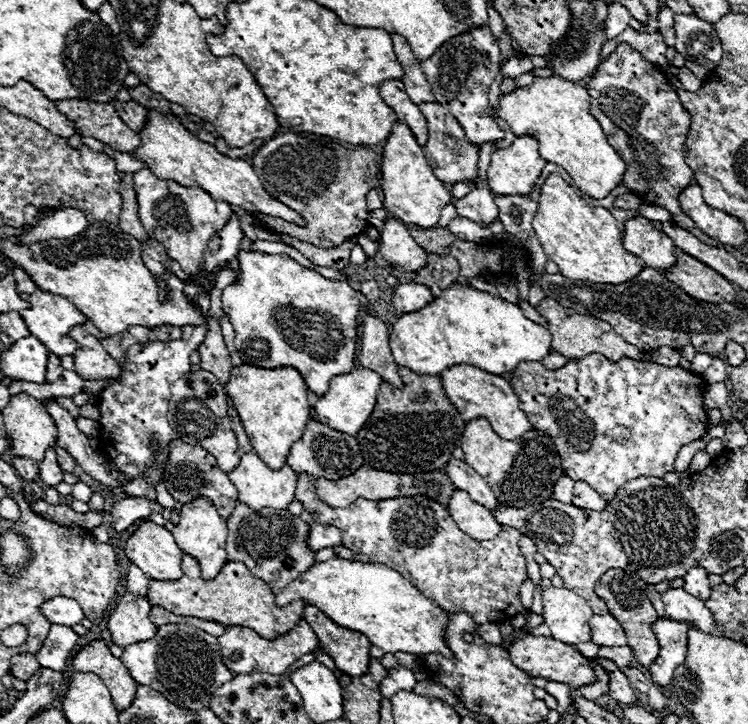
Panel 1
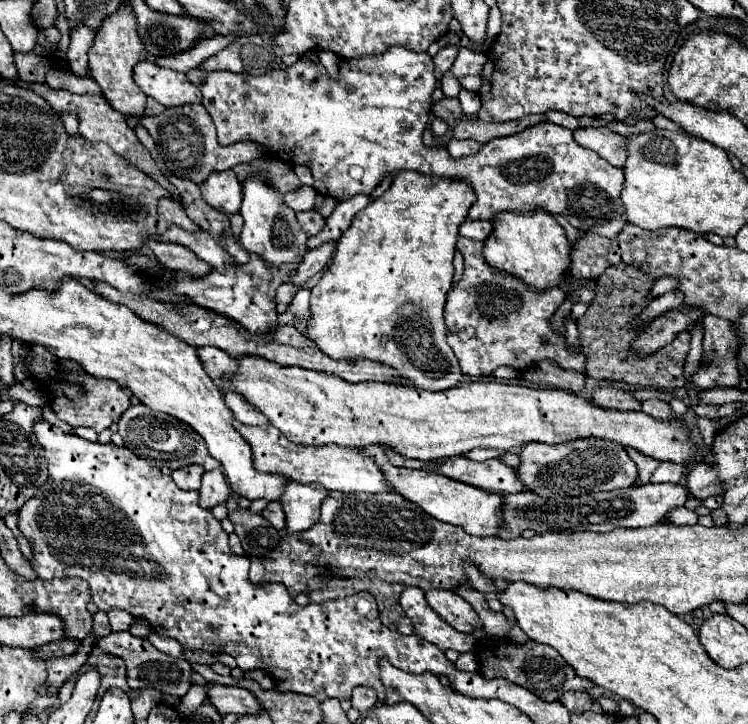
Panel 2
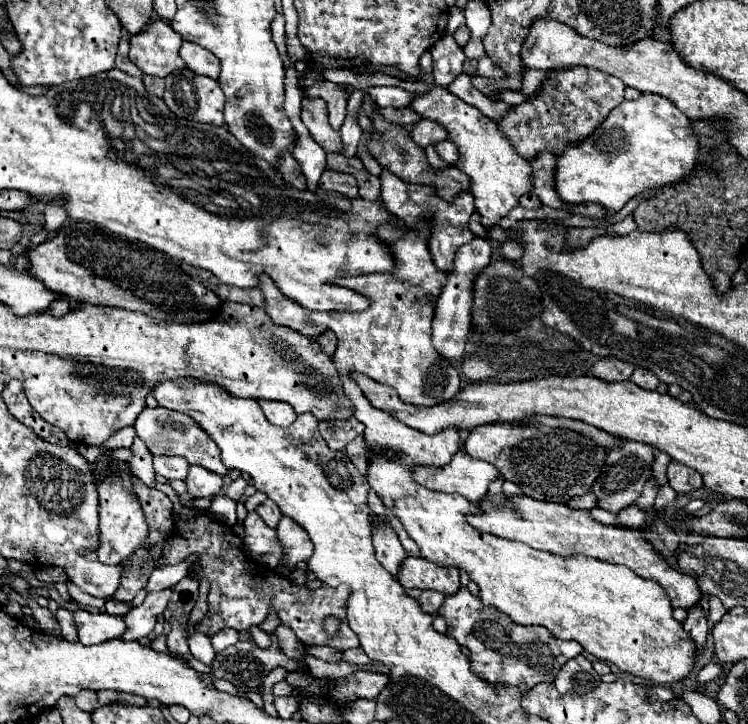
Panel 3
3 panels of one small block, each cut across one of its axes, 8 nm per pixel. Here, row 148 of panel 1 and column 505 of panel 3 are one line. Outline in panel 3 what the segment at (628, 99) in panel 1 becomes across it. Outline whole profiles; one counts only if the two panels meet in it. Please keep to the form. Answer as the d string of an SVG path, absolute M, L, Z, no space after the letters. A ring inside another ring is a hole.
M460 588L456 596L446 596L438 614L446 620L446 634L472 652L470 664L476 676L492 684L518 686L522 692L528 692L540 682L548 682L550 672L558 672L568 660L584 652L576 642L552 640L546 628L524 628L520 624L512 624L512 620L508 620L502 612L496 612L496 608L484 606L478 596L468 592L468 588Z

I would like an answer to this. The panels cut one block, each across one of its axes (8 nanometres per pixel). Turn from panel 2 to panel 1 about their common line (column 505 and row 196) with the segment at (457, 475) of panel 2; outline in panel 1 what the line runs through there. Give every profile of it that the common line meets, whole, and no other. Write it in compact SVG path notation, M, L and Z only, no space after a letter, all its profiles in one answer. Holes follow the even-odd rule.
M474 188L464 198L456 200L454 206L460 216L474 220L474 222L490 222L498 216L494 196L488 188Z

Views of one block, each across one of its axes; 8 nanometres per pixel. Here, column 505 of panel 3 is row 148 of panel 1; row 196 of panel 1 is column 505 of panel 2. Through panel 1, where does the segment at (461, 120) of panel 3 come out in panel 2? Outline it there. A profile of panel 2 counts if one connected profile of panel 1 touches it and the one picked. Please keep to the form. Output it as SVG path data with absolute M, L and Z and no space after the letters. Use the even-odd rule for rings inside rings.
M504 212L504 216L496 216L492 238L488 238L484 246L484 258L492 268L524 280L524 284L536 292L558 288L566 280L570 274L570 252L572 246L562 226L554 220L554 216L548 216L546 212L532 216Z

